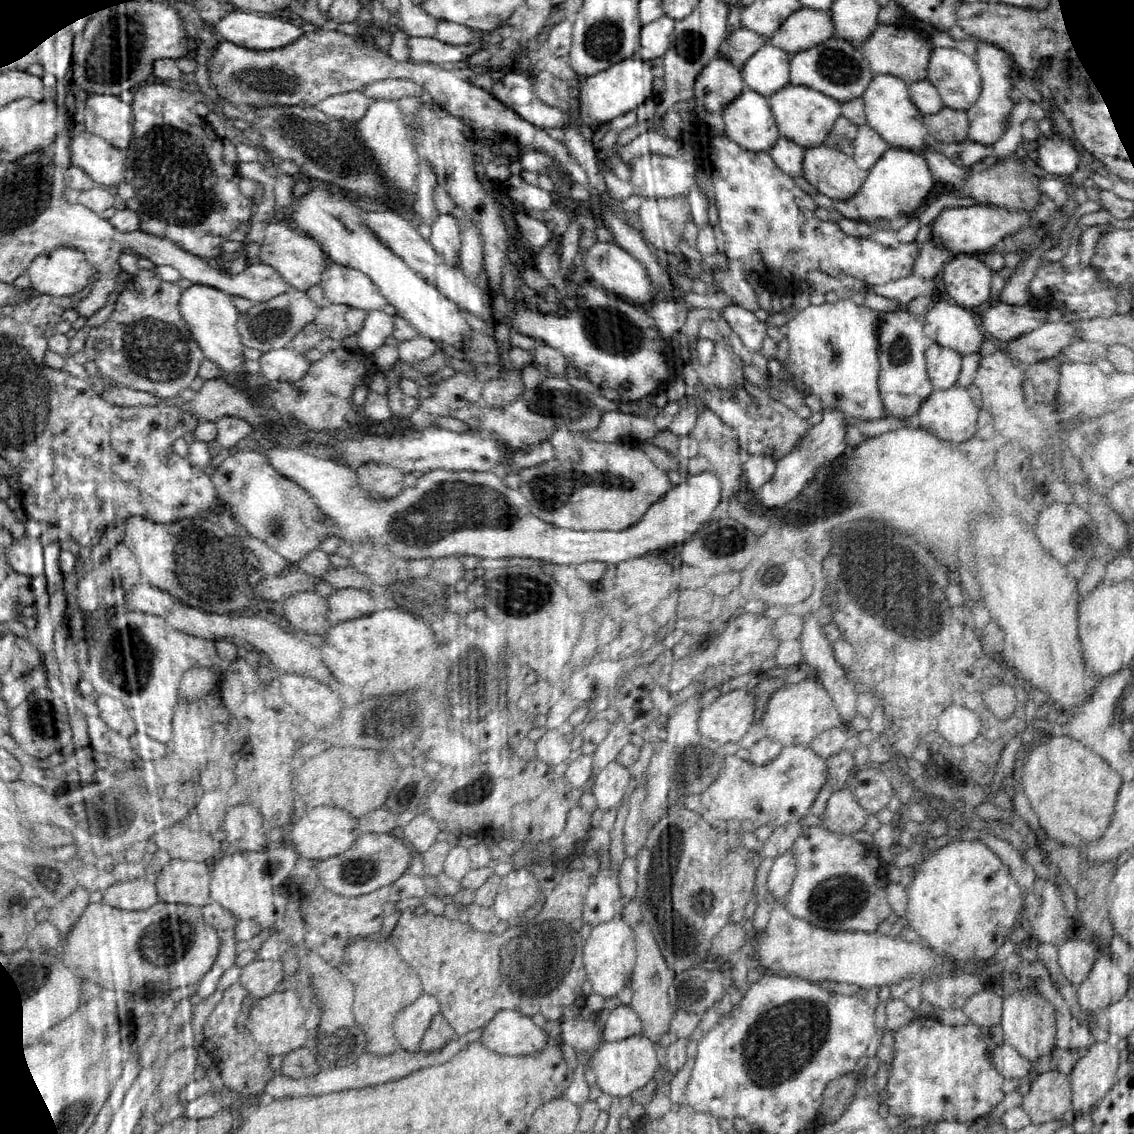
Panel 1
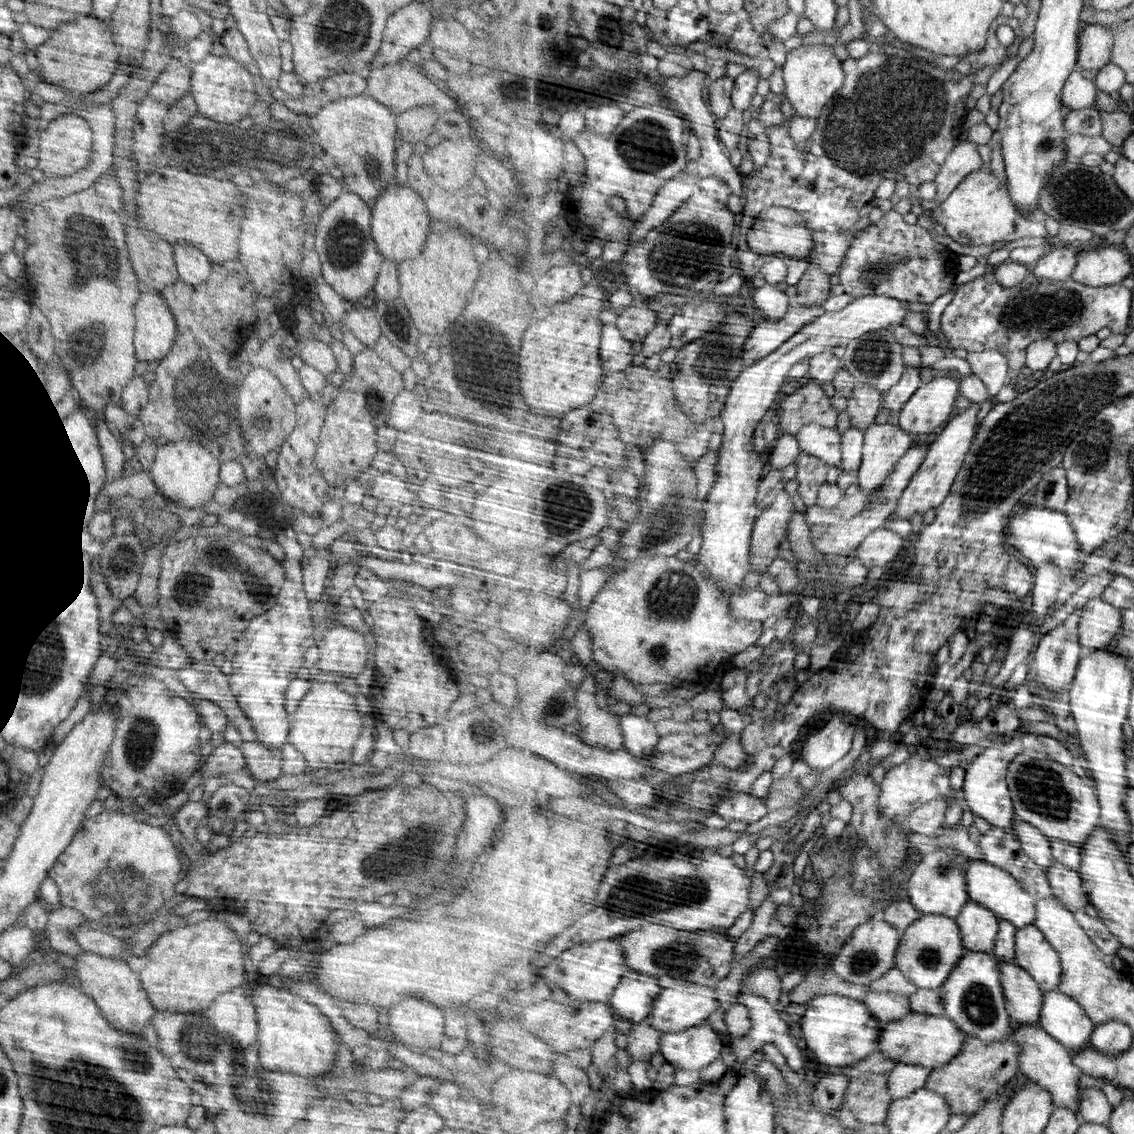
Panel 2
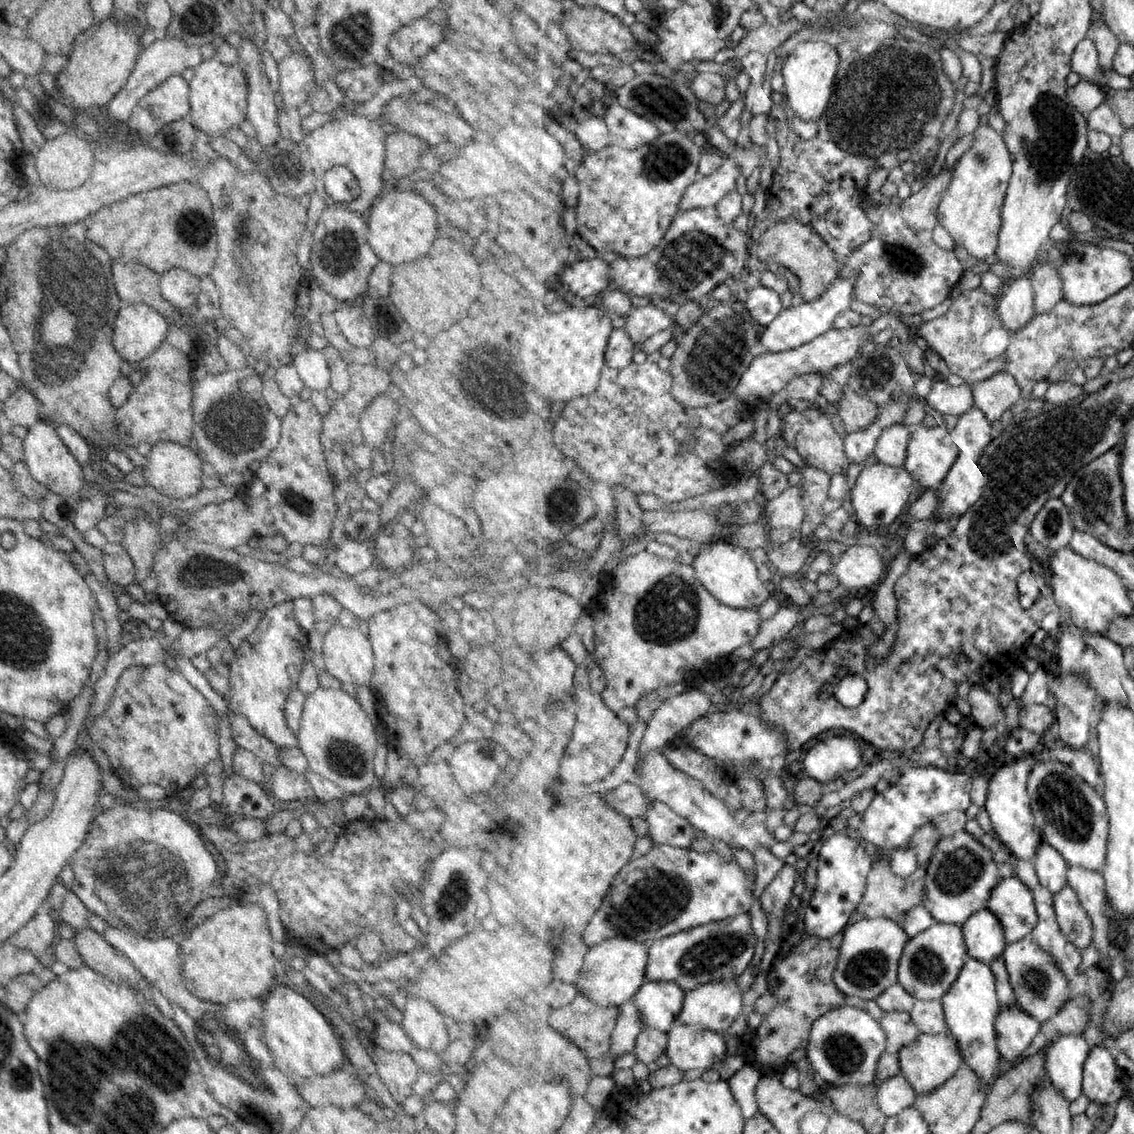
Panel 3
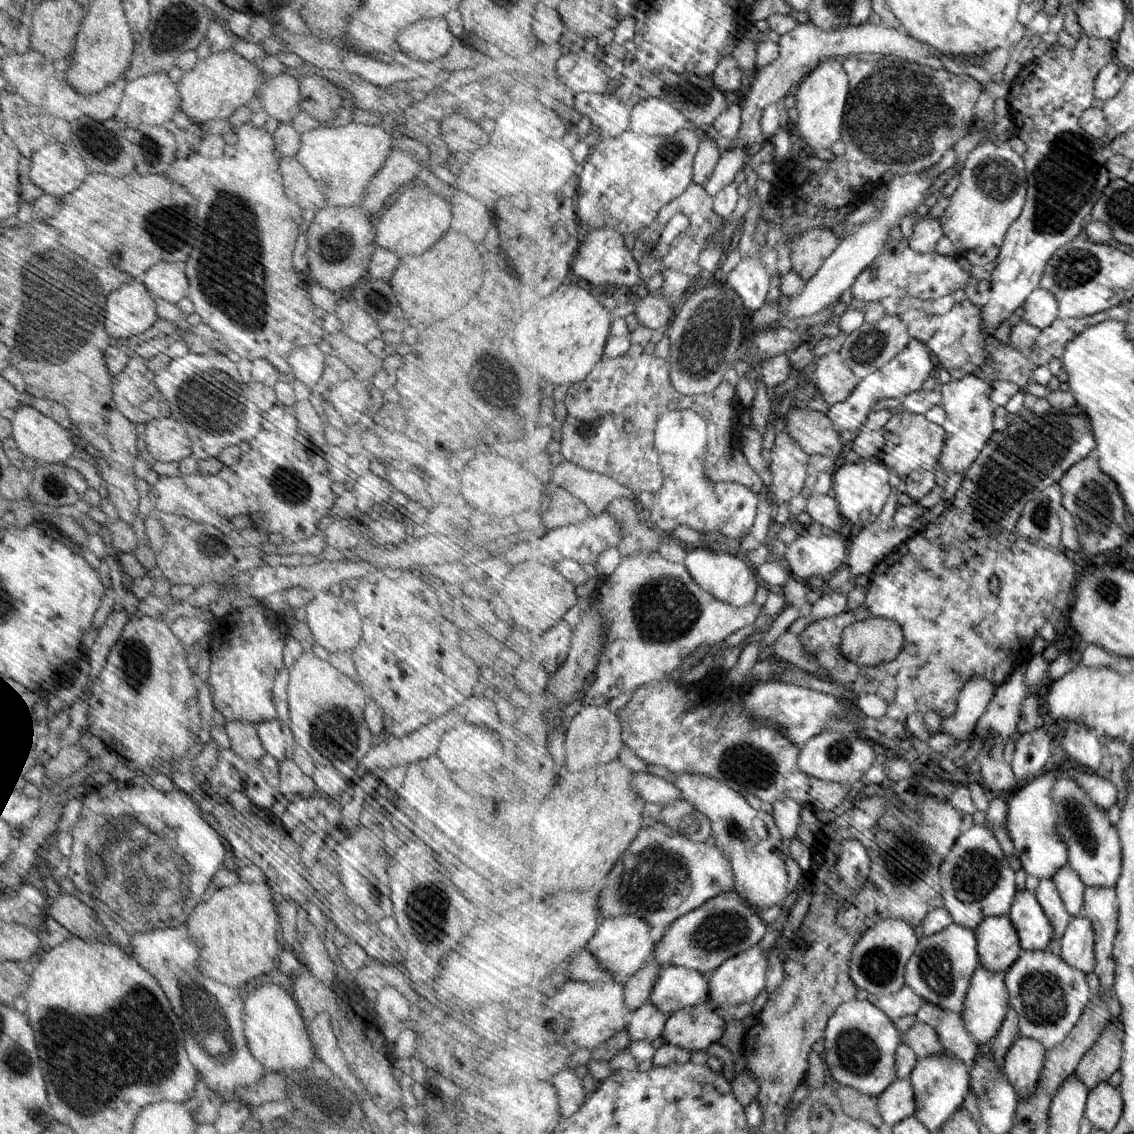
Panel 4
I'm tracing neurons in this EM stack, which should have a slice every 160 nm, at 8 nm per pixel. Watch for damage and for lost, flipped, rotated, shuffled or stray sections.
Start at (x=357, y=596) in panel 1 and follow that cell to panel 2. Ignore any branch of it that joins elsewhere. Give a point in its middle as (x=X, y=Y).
(x=617, y=354)

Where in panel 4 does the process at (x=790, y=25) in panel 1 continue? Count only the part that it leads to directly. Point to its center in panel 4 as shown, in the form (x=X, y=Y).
(x=1023, y=1065)

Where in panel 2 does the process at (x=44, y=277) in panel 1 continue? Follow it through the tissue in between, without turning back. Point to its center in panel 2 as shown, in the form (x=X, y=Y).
(x=980, y=214)

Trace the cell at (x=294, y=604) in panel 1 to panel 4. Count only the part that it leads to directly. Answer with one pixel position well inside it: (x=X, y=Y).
(x=654, y=310)

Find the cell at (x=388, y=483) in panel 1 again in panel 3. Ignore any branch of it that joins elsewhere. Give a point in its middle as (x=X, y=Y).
(x=708, y=367)

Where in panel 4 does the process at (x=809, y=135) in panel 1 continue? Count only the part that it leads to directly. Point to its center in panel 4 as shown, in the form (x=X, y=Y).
(x=941, y=972)

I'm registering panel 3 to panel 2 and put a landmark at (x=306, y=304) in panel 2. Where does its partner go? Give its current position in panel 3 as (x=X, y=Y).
(x=300, y=315)

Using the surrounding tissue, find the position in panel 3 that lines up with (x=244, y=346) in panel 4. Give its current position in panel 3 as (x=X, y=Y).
(x=252, y=357)

